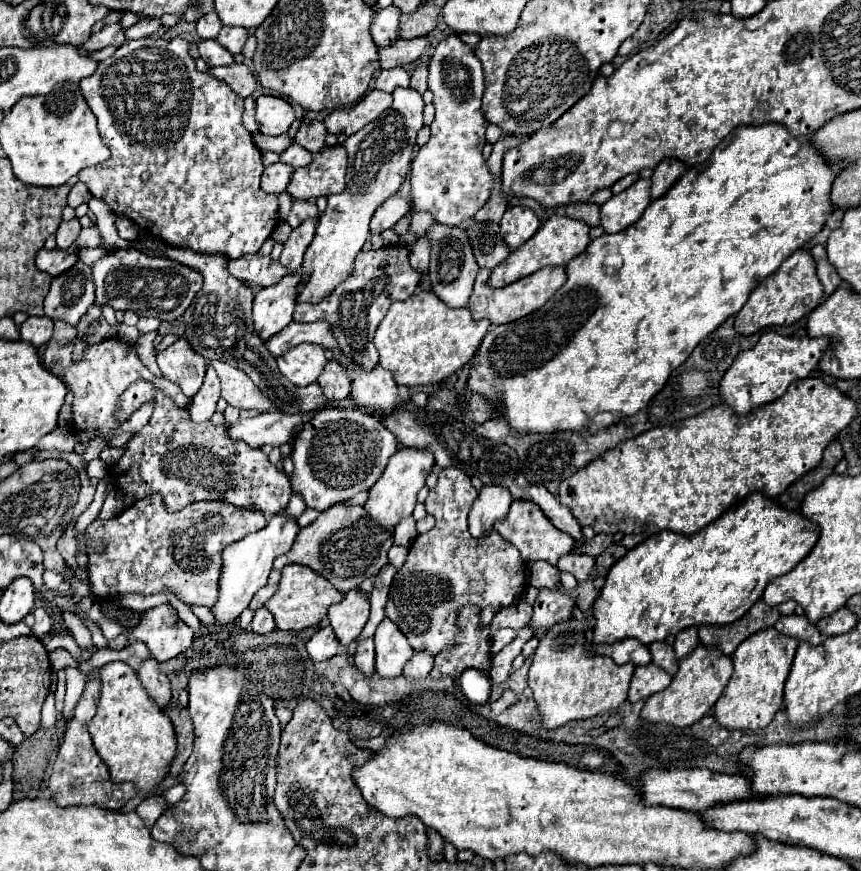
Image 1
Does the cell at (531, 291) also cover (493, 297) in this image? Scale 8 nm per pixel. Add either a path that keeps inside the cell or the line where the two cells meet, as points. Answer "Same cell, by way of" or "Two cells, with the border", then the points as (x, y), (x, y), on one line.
Same cell, by way of (514, 303)

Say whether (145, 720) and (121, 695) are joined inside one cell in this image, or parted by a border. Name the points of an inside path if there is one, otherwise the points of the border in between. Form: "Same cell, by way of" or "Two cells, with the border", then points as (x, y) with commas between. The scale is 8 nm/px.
Same cell, by way of (138, 707)

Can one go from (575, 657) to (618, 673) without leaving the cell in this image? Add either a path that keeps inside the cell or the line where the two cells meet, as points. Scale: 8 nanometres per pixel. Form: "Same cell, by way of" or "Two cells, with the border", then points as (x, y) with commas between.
Same cell, by way of (574, 659), (583, 674), (601, 668)

